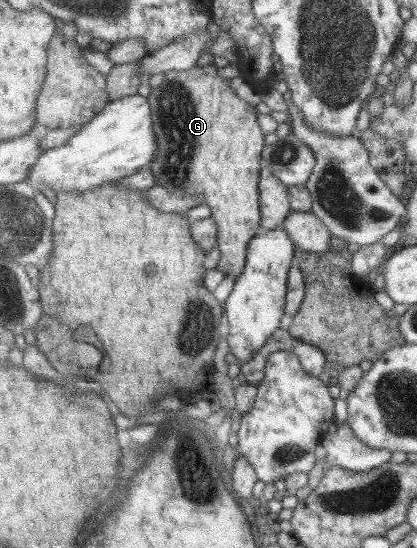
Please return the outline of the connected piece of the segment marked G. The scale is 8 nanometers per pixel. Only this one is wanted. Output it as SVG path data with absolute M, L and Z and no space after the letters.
M208 64L203 67L193 66L186 71L168 71L165 79L150 90L146 100L150 107L155 149L152 160L148 160L146 166L154 176L156 185L169 189L170 195L176 198L199 196L203 200L210 209L209 218L216 225L215 247L219 250L220 258L215 269L224 276L236 278L243 271L249 240L261 231L257 185L264 135L256 122L258 111L255 106L238 99L228 87L228 79L218 76L216 69L214 65Z

